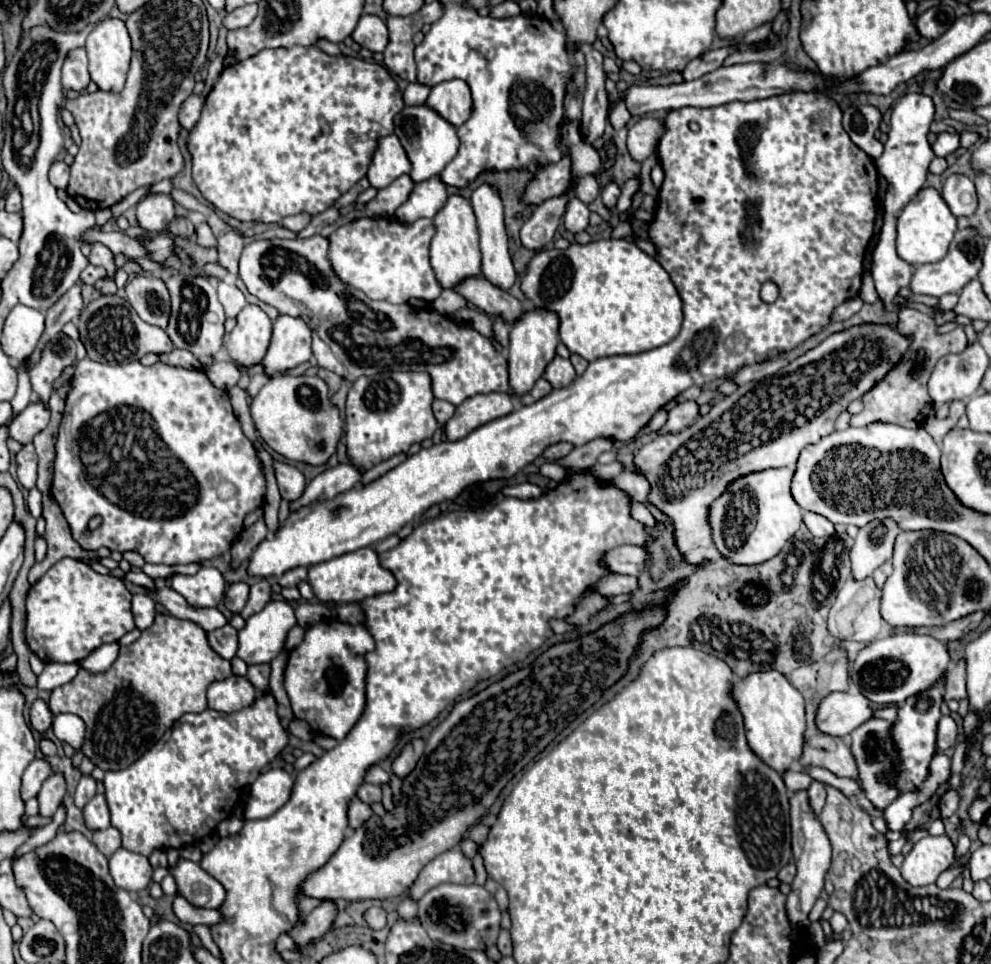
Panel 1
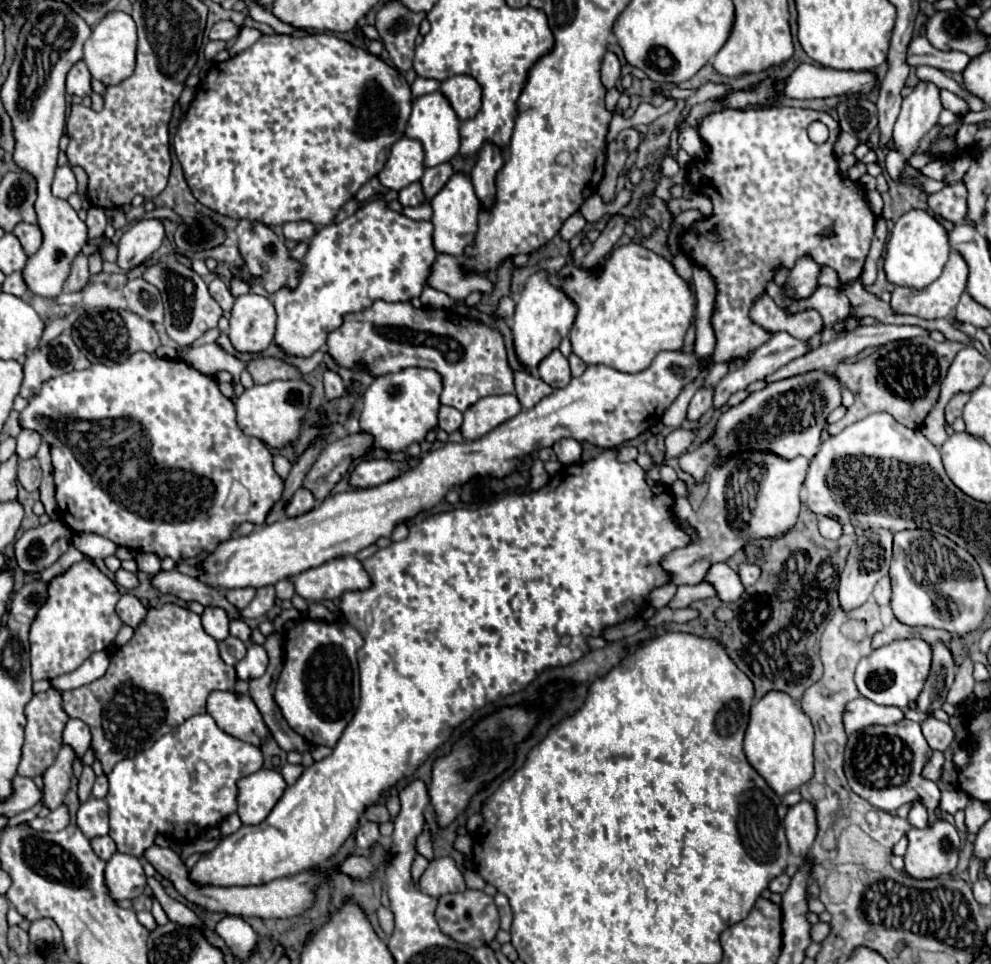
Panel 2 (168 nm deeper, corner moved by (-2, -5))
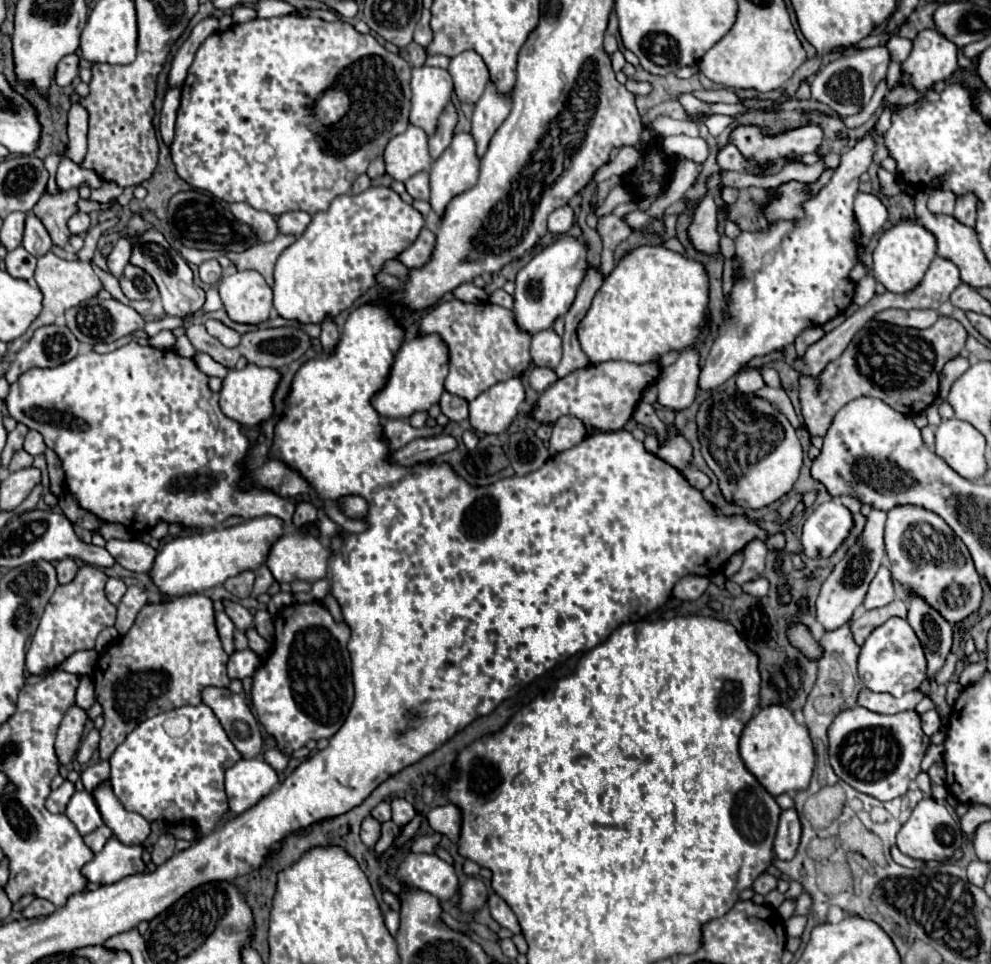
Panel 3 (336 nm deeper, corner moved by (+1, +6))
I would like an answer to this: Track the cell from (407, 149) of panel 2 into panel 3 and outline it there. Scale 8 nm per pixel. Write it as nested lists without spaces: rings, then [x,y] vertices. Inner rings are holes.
[[[409,125],[405,133],[395,135],[383,153],[387,175],[395,181],[407,181],[419,171],[429,171],[433,159],[427,151],[427,135],[421,127]]]

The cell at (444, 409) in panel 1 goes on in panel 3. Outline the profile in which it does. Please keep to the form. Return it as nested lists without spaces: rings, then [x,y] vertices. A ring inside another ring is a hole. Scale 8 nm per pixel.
[[[443,393],[441,395],[441,401],[439,401],[439,407],[441,407],[441,413],[449,419],[449,421],[463,421],[469,417],[469,411],[467,411],[467,401],[457,397],[457,395],[451,395],[451,393]]]

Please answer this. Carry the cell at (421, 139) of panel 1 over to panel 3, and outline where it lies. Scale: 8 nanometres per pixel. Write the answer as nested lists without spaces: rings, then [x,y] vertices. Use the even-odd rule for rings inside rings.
[[[415,67],[411,77],[411,115],[409,123],[421,127],[427,137],[437,131],[439,117],[451,103],[453,81],[445,69],[435,67]]]

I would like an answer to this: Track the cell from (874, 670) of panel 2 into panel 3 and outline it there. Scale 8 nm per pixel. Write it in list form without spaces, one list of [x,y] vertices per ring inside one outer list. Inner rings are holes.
[[[893,617],[885,625],[877,627],[869,639],[861,647],[861,679],[867,689],[875,693],[889,693],[893,697],[901,697],[907,691],[919,689],[919,685],[927,679],[927,663],[923,655],[923,647],[913,633],[911,625],[905,619]]]

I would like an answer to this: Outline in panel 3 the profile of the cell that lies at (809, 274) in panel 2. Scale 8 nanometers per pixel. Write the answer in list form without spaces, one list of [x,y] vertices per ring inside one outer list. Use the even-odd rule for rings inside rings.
[[[867,131],[857,145],[841,157],[841,165],[835,169],[831,181],[805,203],[803,219],[795,223],[775,223],[767,233],[741,233],[735,239],[735,267],[743,263],[745,279],[735,279],[733,299],[727,305],[729,321],[719,327],[719,337],[699,375],[699,389],[717,389],[751,357],[787,347],[805,327],[823,325],[849,307],[855,283],[847,275],[859,261],[859,243],[853,241],[853,235],[859,233],[859,225],[853,219],[853,197],[859,189],[859,175],[873,163],[875,151],[877,139]]]

